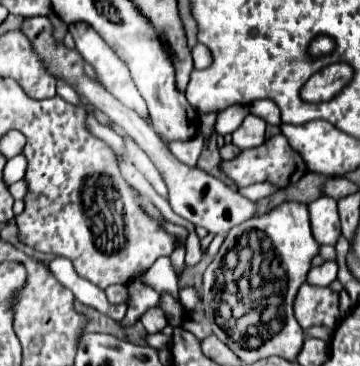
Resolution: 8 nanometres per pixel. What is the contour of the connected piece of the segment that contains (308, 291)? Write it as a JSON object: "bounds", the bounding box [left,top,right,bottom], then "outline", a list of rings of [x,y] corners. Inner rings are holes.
{"bounds":[294,284,340,330],"outline":[[[304,284],[294,302],[294,316],[304,330],[310,326],[326,326],[334,330],[340,322],[338,292]]]}

